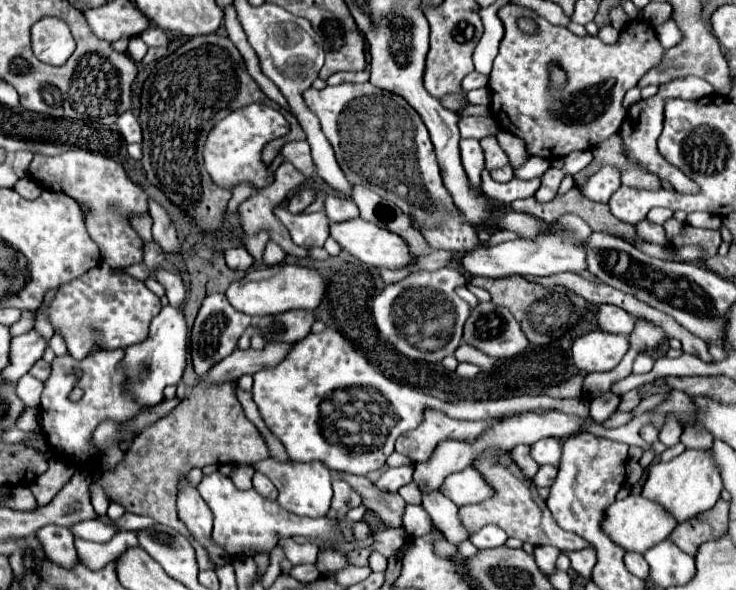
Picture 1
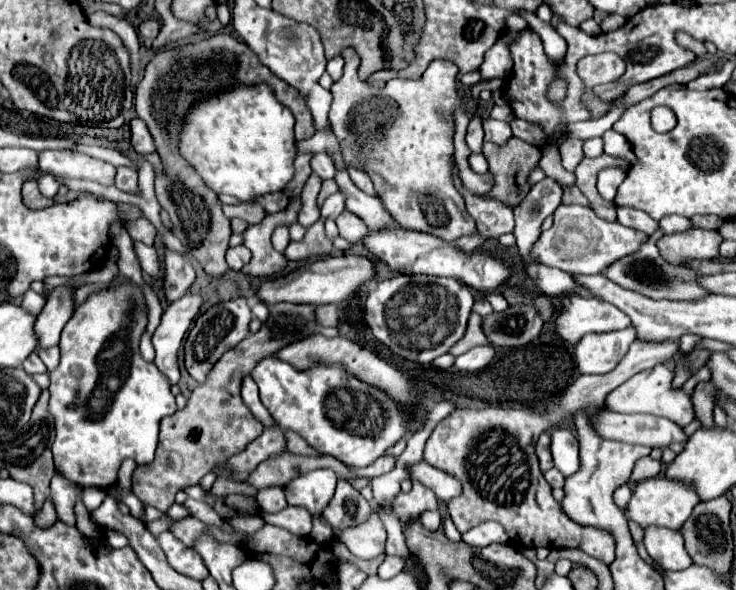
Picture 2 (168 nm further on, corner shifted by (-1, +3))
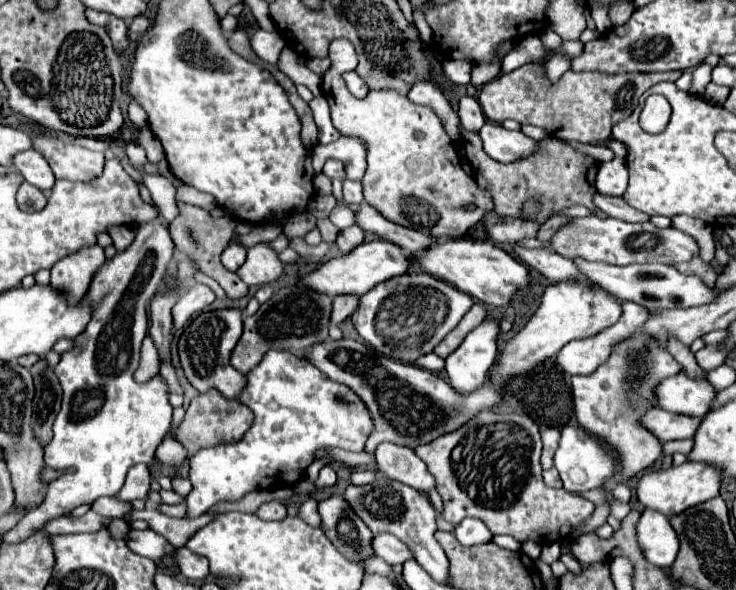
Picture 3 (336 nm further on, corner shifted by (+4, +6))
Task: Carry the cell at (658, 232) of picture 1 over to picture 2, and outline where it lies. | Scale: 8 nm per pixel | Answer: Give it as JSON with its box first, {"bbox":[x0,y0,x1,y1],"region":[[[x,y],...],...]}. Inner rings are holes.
{"bbox":[616,208,658,234],"region":[[[616,208],[618,210],[618,222],[628,228],[638,228],[646,234],[654,234],[658,230],[658,222],[652,220],[646,212],[634,210],[634,208]]]}

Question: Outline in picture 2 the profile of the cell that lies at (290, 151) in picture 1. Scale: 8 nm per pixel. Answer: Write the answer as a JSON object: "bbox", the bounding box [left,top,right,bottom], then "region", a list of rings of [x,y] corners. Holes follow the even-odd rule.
{"bbox":[310,154,336,180],"region":[[[314,154],[310,166],[312,166],[312,170],[314,170],[322,180],[334,178],[334,174],[336,174],[334,162],[332,162],[332,158],[330,158],[328,154]]]}

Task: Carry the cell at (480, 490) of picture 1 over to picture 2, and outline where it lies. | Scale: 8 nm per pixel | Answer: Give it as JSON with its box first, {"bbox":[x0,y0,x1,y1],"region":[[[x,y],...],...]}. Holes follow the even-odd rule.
{"bbox":[408,460,462,502],"region":[[[424,460],[410,466],[408,472],[410,472],[412,480],[418,480],[426,488],[430,488],[436,494],[436,498],[442,500],[442,502],[448,502],[462,492],[462,486],[454,476],[450,476],[450,474],[438,470],[438,468],[432,468]]]}

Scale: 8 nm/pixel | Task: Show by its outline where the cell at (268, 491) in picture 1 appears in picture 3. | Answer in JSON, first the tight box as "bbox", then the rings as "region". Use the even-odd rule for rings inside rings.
{"bbox":[257,499,287,521],"region":[[[277,499],[273,501],[267,501],[263,503],[259,509],[257,509],[257,517],[265,519],[265,521],[279,521],[279,519],[285,519],[287,517],[287,511],[285,511],[285,505]]]}

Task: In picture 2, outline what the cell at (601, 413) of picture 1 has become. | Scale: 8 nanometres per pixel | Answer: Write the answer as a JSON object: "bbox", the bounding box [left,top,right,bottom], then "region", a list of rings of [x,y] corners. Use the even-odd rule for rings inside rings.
{"bbox":[606,364,694,426],"region":[[[658,364],[650,370],[644,370],[636,376],[632,376],[622,386],[618,386],[612,394],[608,394],[606,406],[614,412],[644,412],[644,414],[664,416],[664,418],[676,422],[678,426],[688,426],[694,420],[692,396],[680,388],[674,388],[672,378],[674,378],[674,370],[670,370],[664,364]]]}

